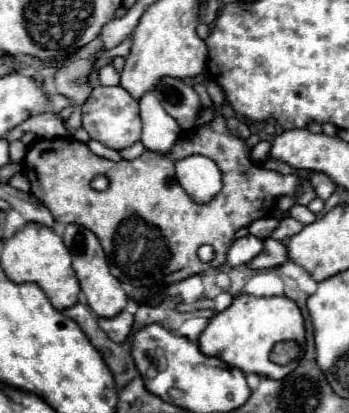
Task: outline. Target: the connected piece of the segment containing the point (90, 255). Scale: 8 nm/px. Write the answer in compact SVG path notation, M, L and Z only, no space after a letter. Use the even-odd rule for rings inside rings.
M67 225L65 233L63 233L63 241L65 241L65 247L69 249L69 253L73 257L73 269L77 273L81 291L85 293L87 305L91 307L91 311L97 317L105 317L105 319L111 319L111 317L119 315L125 309L125 305L127 305L127 293L123 291L121 283L109 273L107 257L103 253L101 243L97 241L97 237L89 229L85 229L85 227Z

